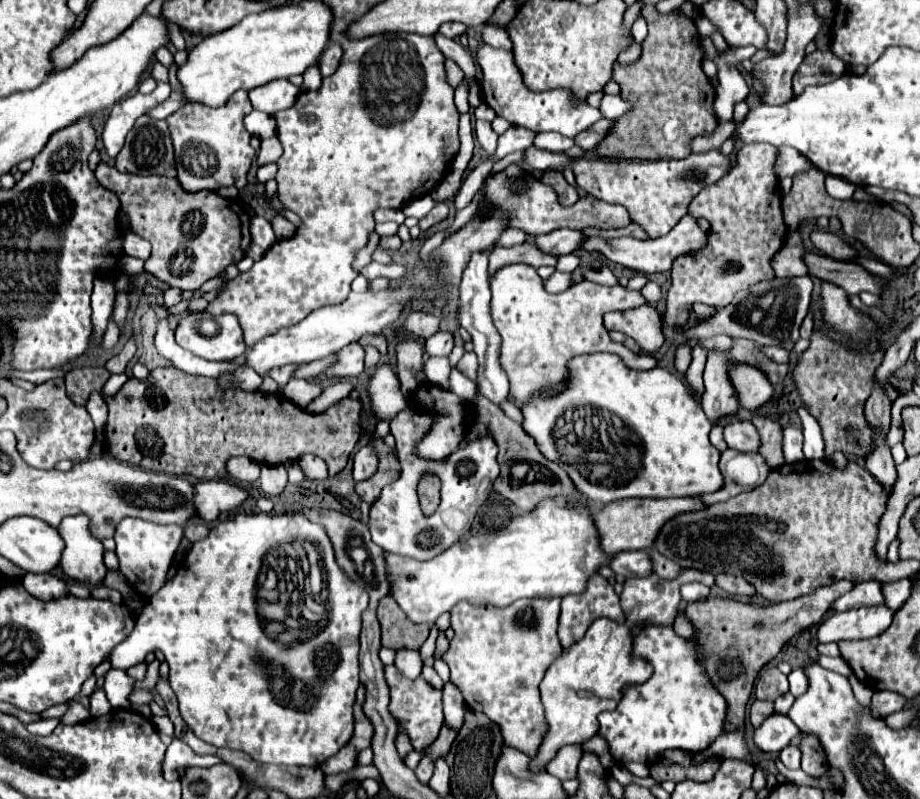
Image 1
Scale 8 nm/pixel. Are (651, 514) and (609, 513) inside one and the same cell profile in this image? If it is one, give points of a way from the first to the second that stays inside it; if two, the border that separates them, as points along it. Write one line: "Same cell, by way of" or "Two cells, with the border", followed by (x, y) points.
Same cell, by way of (630, 514)

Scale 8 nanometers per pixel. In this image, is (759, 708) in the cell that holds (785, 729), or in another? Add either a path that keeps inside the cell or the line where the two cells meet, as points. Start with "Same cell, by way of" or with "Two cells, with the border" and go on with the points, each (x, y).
Two cells, with the border (755, 728), (759, 728), (760, 724), (765, 719), (767, 719), (767, 717), (770, 717), (774, 712)

